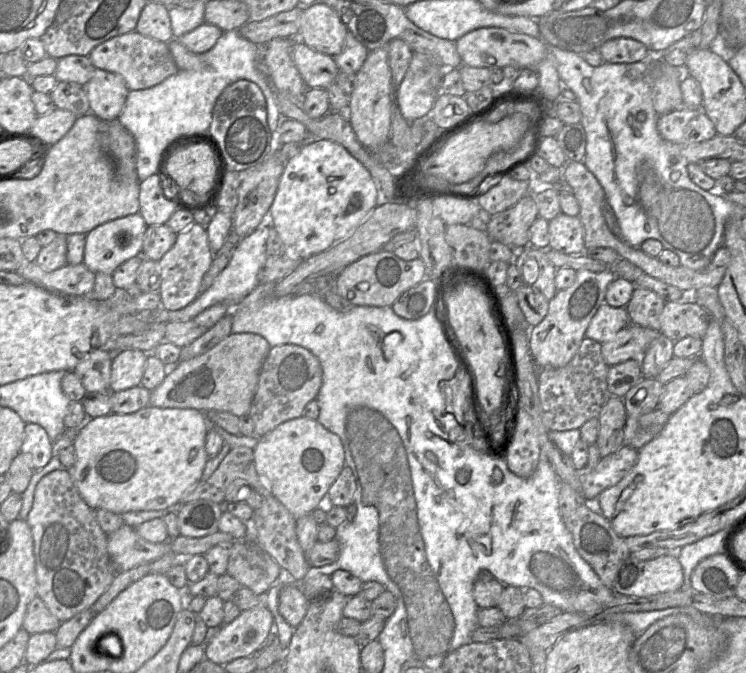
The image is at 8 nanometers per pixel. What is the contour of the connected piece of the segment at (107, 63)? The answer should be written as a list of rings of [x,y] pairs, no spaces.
[[[135,30],[99,44],[88,57],[96,69],[121,75],[130,91],[151,88],[179,71],[168,43],[149,38]]]

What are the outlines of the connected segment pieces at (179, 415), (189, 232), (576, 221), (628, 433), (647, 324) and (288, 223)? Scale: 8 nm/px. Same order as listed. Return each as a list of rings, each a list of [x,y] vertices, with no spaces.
[[[148,405],[134,413],[111,413],[87,419],[75,441],[76,461],[67,469],[80,496],[92,509],[116,514],[161,510],[177,504],[200,480],[209,456],[205,449],[209,423],[206,413],[193,408]]]
[[[193,223],[177,233],[174,245],[158,261],[160,267],[161,307],[166,310],[181,310],[191,304],[200,294],[203,276],[214,259],[209,248],[207,232],[203,226]]]
[[[561,212],[549,221],[549,248],[568,255],[584,252],[584,228],[578,216]]]
[[[656,408],[638,417],[627,417],[624,425],[624,445],[641,449],[661,432],[670,416]]]
[[[636,286],[625,308],[630,323],[659,332],[660,315],[665,303],[654,291]]]
[[[316,139],[286,163],[268,219],[282,240],[288,258],[305,260],[349,236],[377,206],[377,198],[374,179],[356,158],[334,141]]]

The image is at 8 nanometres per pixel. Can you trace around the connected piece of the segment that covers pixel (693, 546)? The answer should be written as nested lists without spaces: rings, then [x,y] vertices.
[[[726,528],[685,545],[679,550],[678,559],[682,565],[684,575],[684,583],[681,588],[692,588],[691,574],[699,562],[709,556],[721,553],[725,533]]]

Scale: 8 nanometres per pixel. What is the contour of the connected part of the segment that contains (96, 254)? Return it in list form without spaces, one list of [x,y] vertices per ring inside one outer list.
[[[140,213],[118,218],[97,226],[85,236],[83,264],[93,273],[112,275],[128,259],[142,254],[143,237],[147,225]]]

